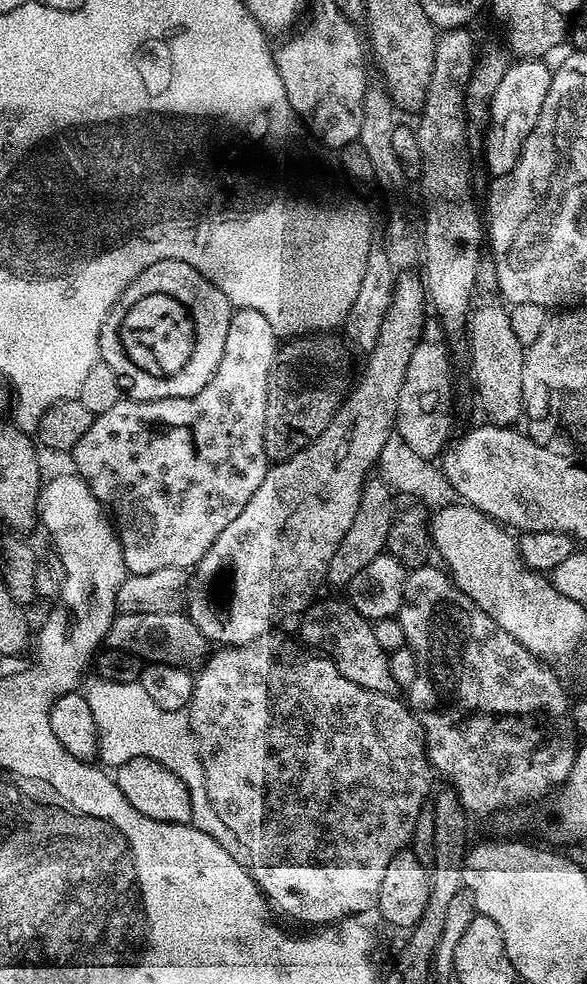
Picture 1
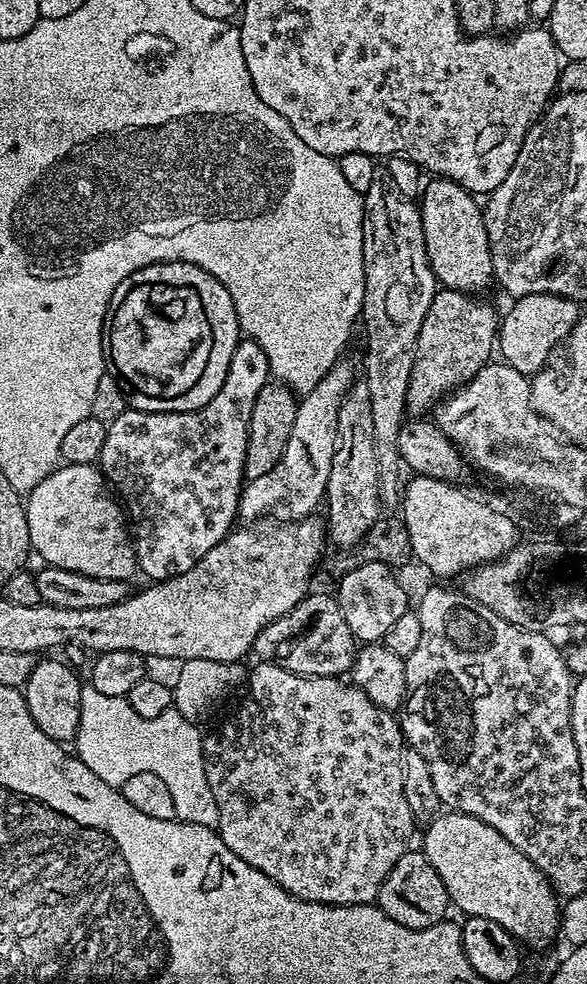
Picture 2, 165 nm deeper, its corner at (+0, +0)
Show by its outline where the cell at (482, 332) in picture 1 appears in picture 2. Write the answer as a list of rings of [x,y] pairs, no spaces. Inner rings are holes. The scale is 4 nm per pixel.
[[[432,178],[425,183],[422,195],[418,200],[421,214],[422,233],[425,235],[426,254],[433,273],[436,275],[437,285],[452,288],[456,292],[469,294],[483,293],[483,288],[493,283],[492,251],[488,245],[488,235],[484,225],[484,214],[477,197],[462,187],[458,182],[443,178]]]

